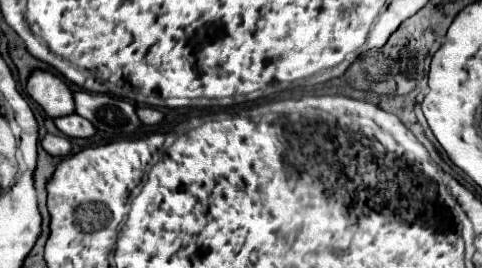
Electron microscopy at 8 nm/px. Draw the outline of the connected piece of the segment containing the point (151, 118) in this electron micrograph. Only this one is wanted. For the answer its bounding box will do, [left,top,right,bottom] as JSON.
[137,108,165,126]

